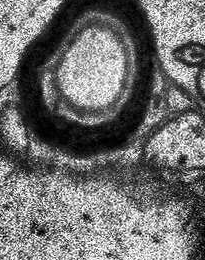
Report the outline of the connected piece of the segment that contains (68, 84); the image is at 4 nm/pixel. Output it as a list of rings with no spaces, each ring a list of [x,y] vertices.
[[[88,26],[79,36],[68,43],[61,63],[55,66],[59,92],[62,97],[77,109],[99,112],[111,107],[122,96],[125,86],[130,85],[131,67],[127,64],[127,52],[119,44],[119,36],[106,26]]]

